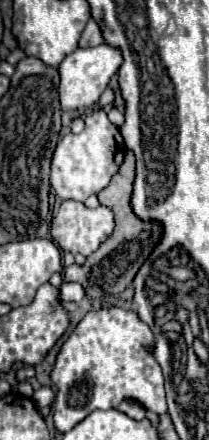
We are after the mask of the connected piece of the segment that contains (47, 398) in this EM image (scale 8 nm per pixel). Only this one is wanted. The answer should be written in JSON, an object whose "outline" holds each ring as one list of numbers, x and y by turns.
{"outline":[[40,387,36,393,34,393,34,403,38,405,38,407,48,407,48,405,52,405,52,401,54,401,54,397,56,397,56,391,52,389,52,387]]}

